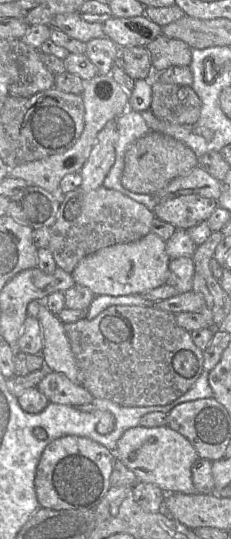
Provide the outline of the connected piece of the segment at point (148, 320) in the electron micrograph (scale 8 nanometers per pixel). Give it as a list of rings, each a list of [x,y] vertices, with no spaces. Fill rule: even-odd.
[[[112,305],[93,319],[65,323],[64,330],[79,370],[79,384],[94,398],[108,399],[125,407],[166,405],[185,394],[204,371],[204,351],[194,344],[190,332],[177,325],[175,315],[153,306]]]

